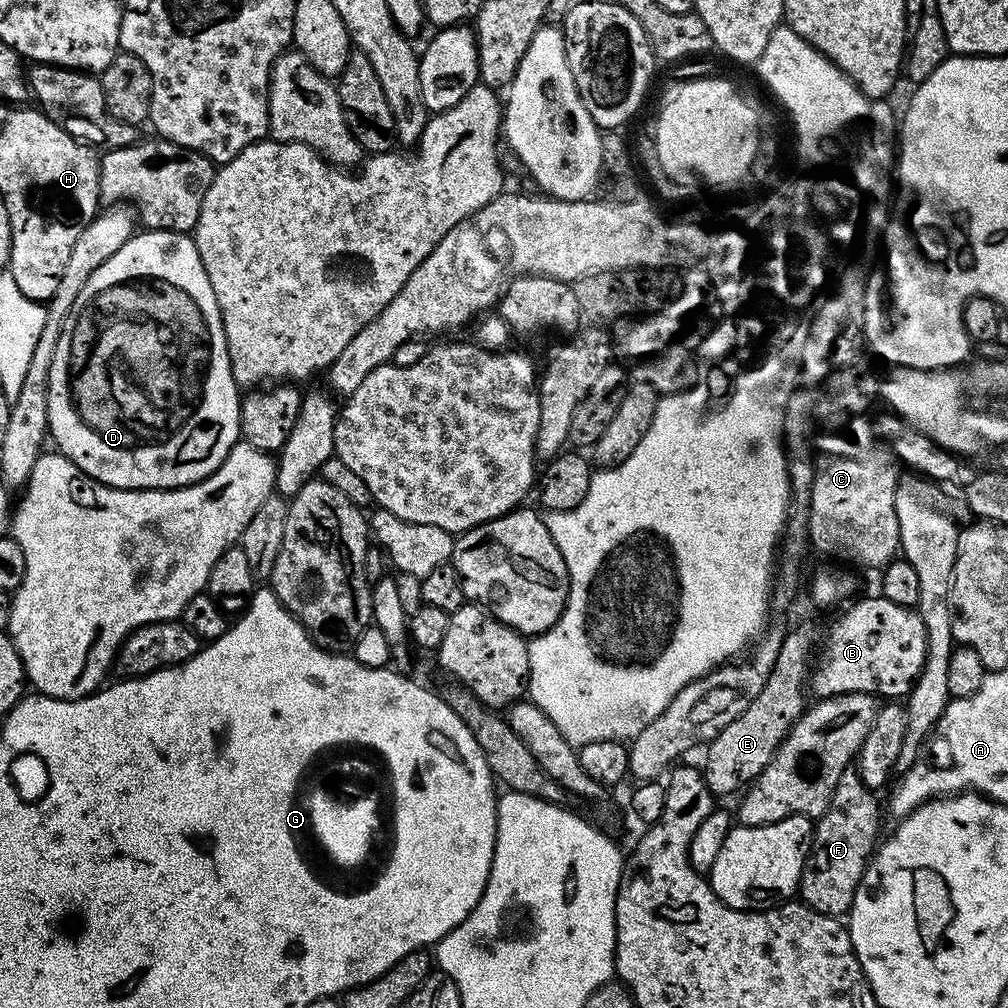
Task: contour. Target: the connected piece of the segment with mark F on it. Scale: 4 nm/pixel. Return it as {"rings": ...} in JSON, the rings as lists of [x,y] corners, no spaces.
{"rings":[[[855,770],[846,771],[842,778],[838,778],[838,786],[834,786],[828,808],[815,821],[812,846],[800,875],[799,899],[814,911],[837,918],[851,912],[866,861],[878,844],[876,835],[880,832],[882,804],[876,801],[876,796],[877,793],[864,785]]]}

